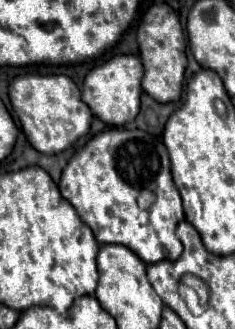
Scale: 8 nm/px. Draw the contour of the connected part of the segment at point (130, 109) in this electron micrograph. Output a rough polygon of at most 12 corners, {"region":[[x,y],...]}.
{"region":[[116,54],[92,68],[82,98],[102,122],[140,110],[142,62]]}

